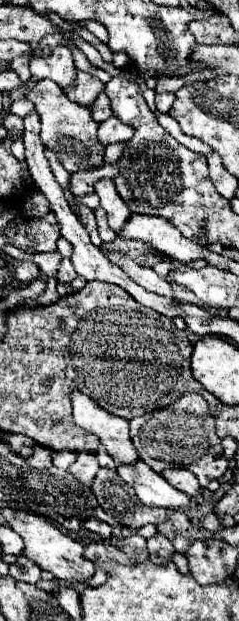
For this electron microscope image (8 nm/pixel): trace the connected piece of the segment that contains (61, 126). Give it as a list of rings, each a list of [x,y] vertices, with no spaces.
[[[51,80],[37,82],[31,90],[27,90],[25,96],[35,104],[35,110],[39,114],[40,139],[43,145],[55,153],[67,172],[95,170],[101,166],[105,148],[97,140],[97,122],[93,122],[89,106],[81,106],[81,104],[71,102],[63,94],[63,90]]]

